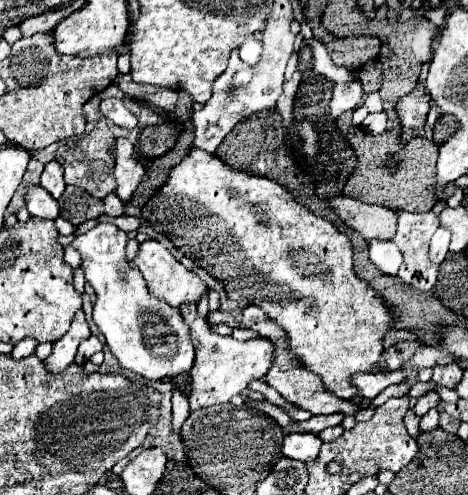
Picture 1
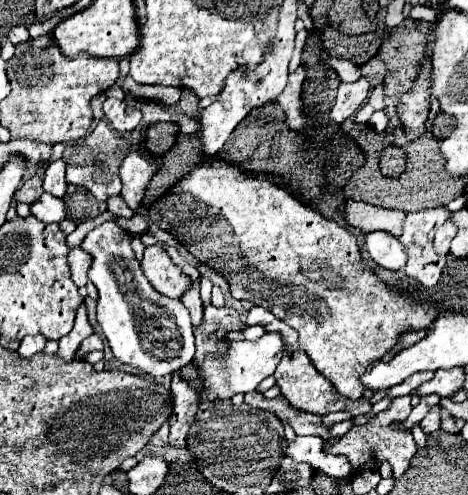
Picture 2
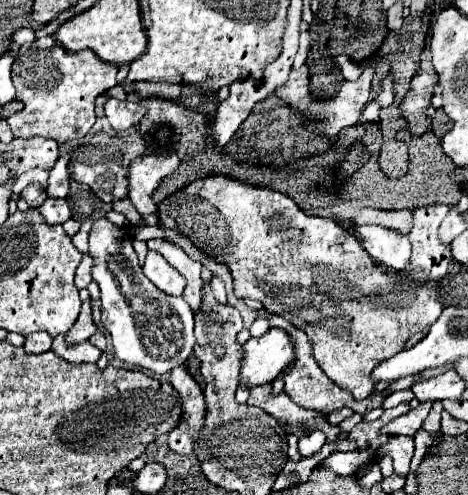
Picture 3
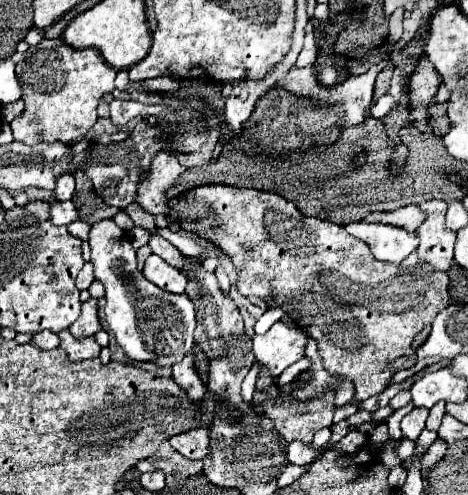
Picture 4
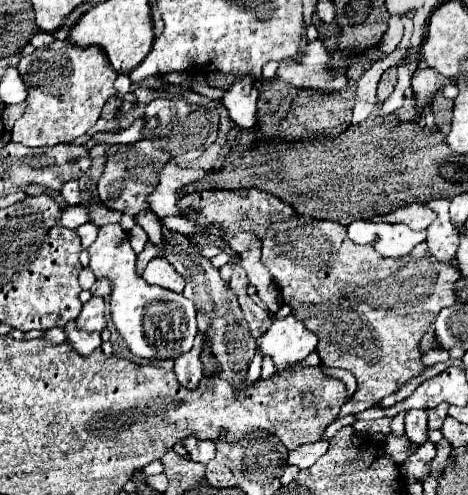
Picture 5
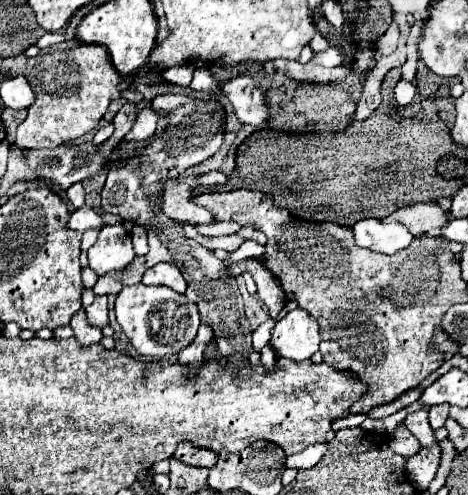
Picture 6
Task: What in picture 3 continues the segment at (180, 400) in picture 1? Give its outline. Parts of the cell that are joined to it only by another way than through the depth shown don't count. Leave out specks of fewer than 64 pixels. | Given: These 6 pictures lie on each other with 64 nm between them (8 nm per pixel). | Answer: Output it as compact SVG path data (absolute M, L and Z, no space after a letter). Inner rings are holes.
M186 366L172 370L170 384L182 398L182 416L176 428L172 428L172 432L168 434L168 446L178 454L192 454L192 444L204 422L204 394L188 374Z

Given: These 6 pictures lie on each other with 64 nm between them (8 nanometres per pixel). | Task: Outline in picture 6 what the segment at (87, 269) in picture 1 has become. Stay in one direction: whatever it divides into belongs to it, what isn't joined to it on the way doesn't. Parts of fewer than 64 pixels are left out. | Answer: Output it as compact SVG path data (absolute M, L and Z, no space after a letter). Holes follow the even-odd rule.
M122 224L116 226L104 226L98 234L96 244L88 250L90 268L104 276L108 272L122 272L132 260L134 250L130 242L130 234ZM126 286L118 292L114 304L116 320L122 332L128 336L130 344L136 348L140 356L172 356L186 348L200 326L198 308L194 302L186 300L184 294L178 294L164 286Z

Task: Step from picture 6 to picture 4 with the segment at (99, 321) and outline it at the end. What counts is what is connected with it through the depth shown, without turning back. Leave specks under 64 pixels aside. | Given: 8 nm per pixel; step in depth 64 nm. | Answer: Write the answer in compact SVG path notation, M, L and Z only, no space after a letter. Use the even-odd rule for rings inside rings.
M90 298L82 304L82 314L80 318L70 326L70 334L74 338L86 338L86 336L94 336L100 330L100 322L98 322L98 314L96 314L96 300Z

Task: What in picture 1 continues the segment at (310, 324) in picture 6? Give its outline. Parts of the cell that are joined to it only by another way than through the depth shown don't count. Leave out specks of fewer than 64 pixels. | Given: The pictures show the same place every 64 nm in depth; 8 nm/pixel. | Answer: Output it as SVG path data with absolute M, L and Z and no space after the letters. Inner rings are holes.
M196 306L186 308L184 320L190 328L190 340L196 350L196 362L190 370L190 392L188 392L188 402L190 402L190 412L216 406L216 404L226 404L234 394L240 394L252 378L262 378L270 364L272 364L272 352L274 346L266 338L254 338L254 340L234 340L232 336L218 336L210 332L210 326L206 318L200 318L196 314Z

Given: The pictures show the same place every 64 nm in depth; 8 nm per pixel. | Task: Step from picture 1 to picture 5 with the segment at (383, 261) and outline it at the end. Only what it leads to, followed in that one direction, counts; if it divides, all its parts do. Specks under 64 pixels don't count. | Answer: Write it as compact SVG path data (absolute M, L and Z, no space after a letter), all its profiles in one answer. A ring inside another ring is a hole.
M358 220L348 226L348 236L358 244L370 244L382 258L404 258L424 240L424 232L414 232L404 224L374 224Z

